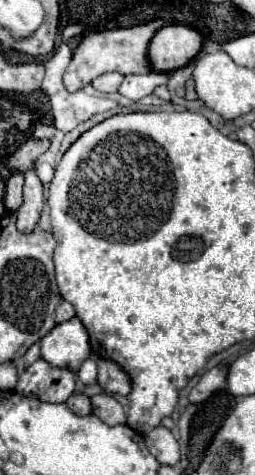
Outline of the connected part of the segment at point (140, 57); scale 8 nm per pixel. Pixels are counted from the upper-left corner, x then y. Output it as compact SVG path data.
M153 20L149 24L139 24L133 28L117 28L117 30L105 30L105 32L93 32L77 46L65 74L63 84L69 92L77 88L77 84L91 84L97 76L105 72L121 72L125 76L129 74L147 74L151 72L149 60L147 60L147 46L153 38L153 34L165 26L163 20Z

